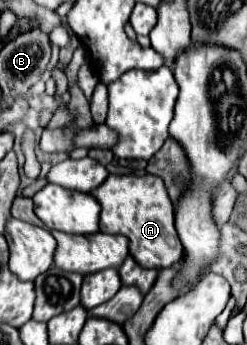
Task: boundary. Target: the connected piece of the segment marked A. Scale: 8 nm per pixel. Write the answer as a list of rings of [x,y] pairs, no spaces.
[[[111,174],[97,190],[91,192],[101,202],[101,220],[99,226],[107,234],[123,234],[129,238],[129,252],[135,262],[143,268],[171,268],[181,260],[183,246],[175,230],[173,202],[161,182],[161,178],[145,174],[133,176]]]

